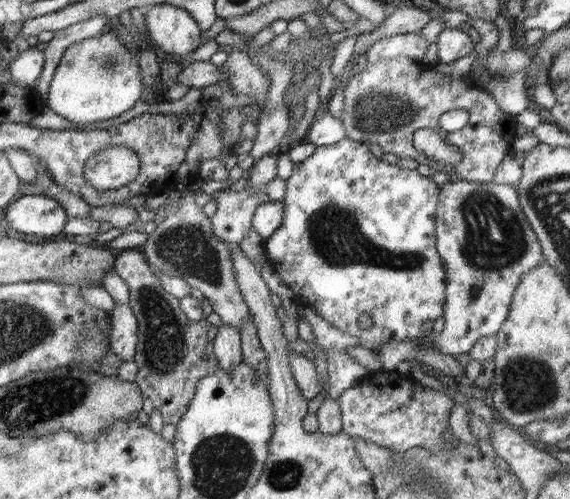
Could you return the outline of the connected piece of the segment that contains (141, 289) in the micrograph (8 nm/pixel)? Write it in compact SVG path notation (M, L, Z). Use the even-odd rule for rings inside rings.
M122 249L122 252L115 252L115 258L114 271L126 281L130 307L138 324L137 351L133 358L138 366L135 383L142 395L154 403L165 424L178 424L196 394L197 382L219 367L213 342L221 327L213 326L204 319L199 322L188 320L181 310L179 299L162 287L140 250Z

